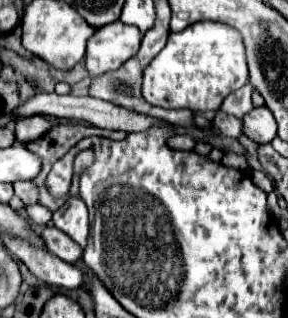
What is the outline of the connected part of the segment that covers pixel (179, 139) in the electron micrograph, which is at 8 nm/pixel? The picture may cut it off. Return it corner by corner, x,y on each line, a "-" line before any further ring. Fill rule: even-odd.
177,134
177,136
169,138
167,144
171,148
179,148
179,150
193,150
195,144
197,144
197,140
193,136
189,136
189,134

